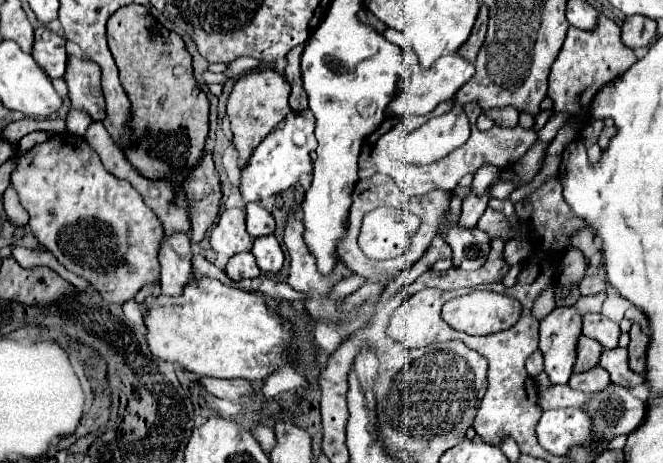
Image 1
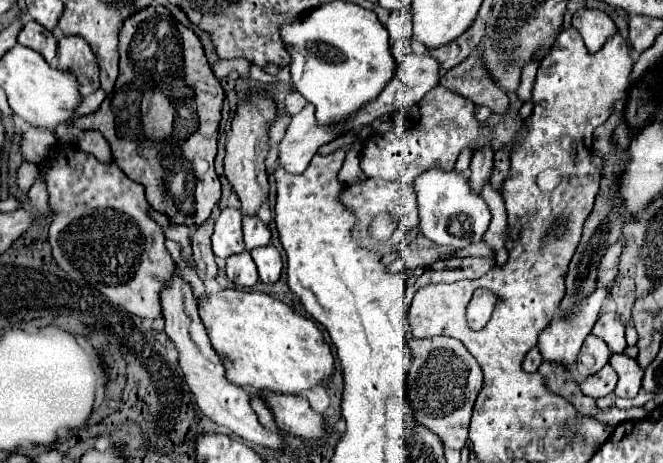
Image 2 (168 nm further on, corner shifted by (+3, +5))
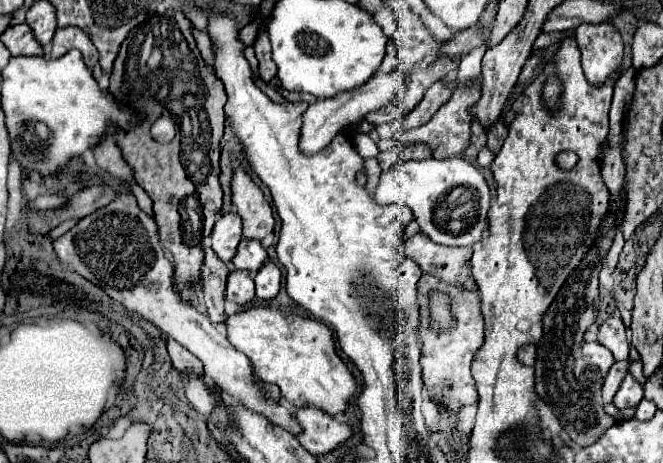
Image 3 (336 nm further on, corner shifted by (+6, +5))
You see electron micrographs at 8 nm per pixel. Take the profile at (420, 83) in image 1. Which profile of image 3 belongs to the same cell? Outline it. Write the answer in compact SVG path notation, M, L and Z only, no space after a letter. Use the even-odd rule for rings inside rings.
M393 70L389 74L379 74L379 76L371 78L369 82L365 82L359 88L353 88L349 92L341 92L341 94L337 94L333 98L325 98L325 100L319 100L319 102L311 104L307 108L307 112L303 114L301 148L307 154L323 150L335 138L335 134L339 134L345 126L357 124L361 118L365 118L365 114L369 114L373 110L379 110L381 106L387 106L403 86L405 86L405 74L399 72L399 70Z

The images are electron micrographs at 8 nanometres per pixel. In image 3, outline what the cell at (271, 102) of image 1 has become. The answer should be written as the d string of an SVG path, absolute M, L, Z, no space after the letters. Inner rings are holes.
M241 168L233 174L233 204L243 220L245 240L263 240L275 228L275 218L271 206L265 202L261 188L249 178Z

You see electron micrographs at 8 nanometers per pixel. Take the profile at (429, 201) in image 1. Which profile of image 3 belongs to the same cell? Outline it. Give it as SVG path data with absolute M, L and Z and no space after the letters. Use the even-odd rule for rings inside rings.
M371 158L371 160L367 160L365 162L365 170L367 170L367 176L369 176L369 184L367 184L367 188L373 192L375 190L375 186L377 186L377 182L379 182L379 174L381 174L381 166L379 166L379 162L375 160L375 158Z

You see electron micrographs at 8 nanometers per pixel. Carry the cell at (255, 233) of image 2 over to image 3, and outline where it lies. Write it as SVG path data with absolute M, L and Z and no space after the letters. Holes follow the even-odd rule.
M241 240L237 254L233 258L235 270L247 270L249 274L255 274L263 264L267 262L267 252L257 240Z

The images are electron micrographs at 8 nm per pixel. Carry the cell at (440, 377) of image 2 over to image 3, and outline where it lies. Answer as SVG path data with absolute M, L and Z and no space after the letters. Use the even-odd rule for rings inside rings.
M423 273L418 284L417 299L420 305L419 336L423 342L421 352L421 368L423 368L423 380L429 390L429 394L443 406L443 410L449 410L447 398L453 396L459 406L469 406L477 398L475 380L471 376L471 362L479 346L483 344L485 323L481 313L479 290L467 290L456 285L446 284L430 274ZM432 291L447 293L451 297L451 312L455 318L455 326L449 330L433 330L431 328L431 316L429 311L428 294Z

